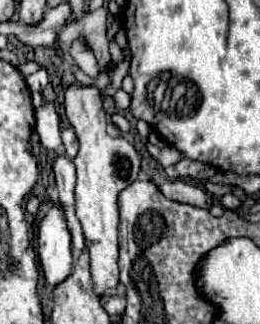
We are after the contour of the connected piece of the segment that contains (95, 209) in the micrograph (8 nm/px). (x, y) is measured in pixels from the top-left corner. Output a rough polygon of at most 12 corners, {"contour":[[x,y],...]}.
{"contour":[[66,91],[76,215],[94,293],[118,287],[118,193],[140,155],[106,133],[100,91]]}

